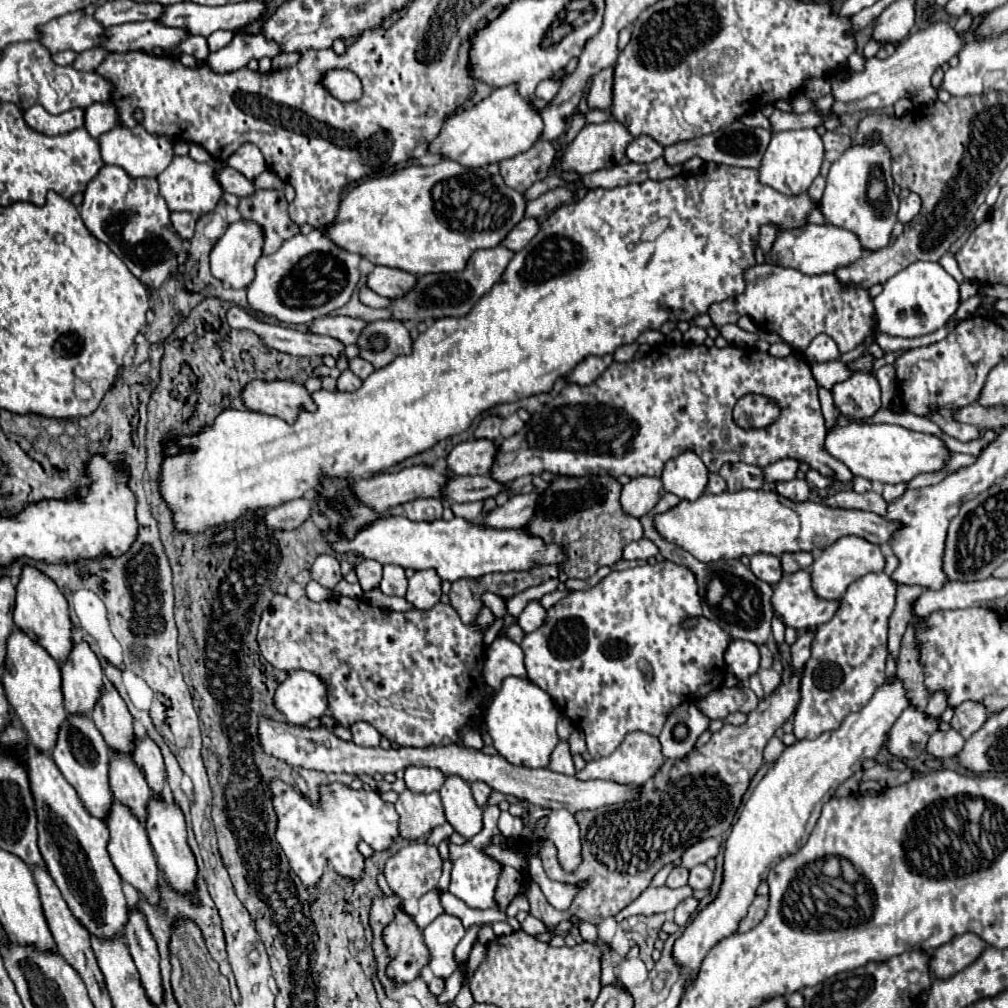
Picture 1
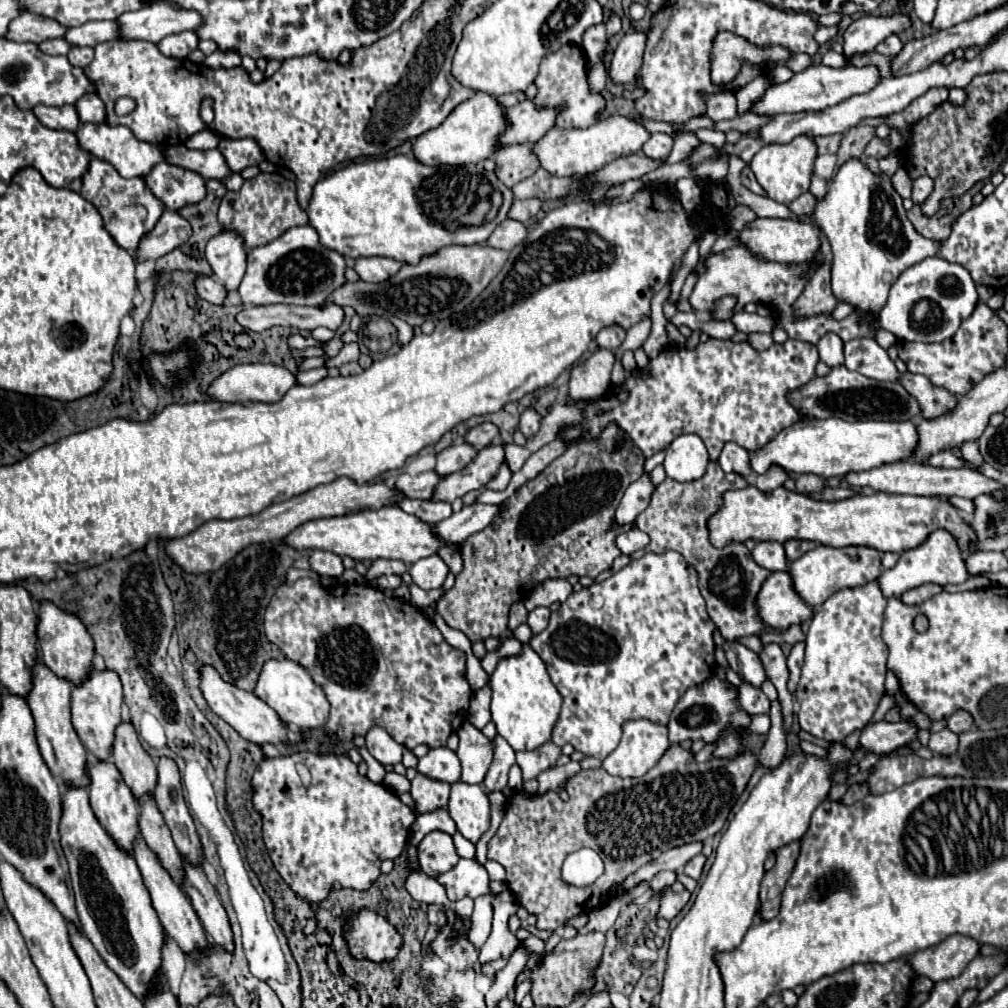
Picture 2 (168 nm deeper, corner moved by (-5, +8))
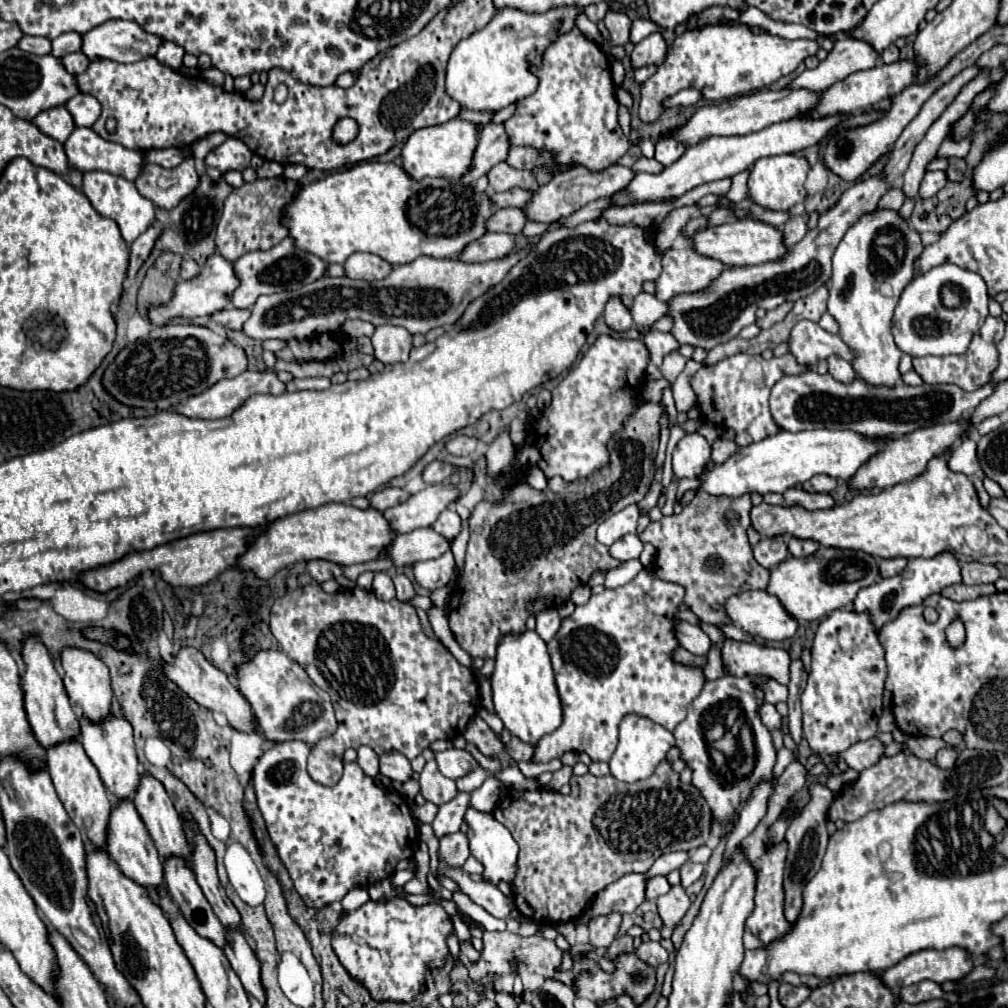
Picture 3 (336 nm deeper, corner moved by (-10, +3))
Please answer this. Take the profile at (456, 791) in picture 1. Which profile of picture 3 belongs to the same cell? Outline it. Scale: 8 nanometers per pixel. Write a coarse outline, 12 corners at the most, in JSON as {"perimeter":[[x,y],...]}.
{"perimeter":[[467,810],[471,854],[491,884],[515,878],[519,846],[491,814]]}

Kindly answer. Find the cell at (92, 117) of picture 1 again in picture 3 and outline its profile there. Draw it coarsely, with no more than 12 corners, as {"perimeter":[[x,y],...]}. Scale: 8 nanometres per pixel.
{"perimeter":[[83,92],[69,98],[65,108],[75,126],[93,126],[101,104]]}

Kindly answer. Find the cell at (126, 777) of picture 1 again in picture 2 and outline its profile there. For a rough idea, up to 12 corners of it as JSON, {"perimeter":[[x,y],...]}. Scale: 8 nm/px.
{"perimeter":[[154,797],[138,801],[140,835],[182,881],[182,859]]}

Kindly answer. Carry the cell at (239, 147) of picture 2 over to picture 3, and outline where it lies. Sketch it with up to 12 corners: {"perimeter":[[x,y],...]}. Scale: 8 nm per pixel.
{"perimeter":[[237,138],[209,152],[205,166],[245,170],[253,152]]}

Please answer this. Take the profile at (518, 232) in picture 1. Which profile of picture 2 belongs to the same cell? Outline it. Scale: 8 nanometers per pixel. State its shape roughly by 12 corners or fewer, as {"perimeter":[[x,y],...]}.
{"perimeter":[[506,219],[486,243],[512,251],[526,239],[520,221]]}

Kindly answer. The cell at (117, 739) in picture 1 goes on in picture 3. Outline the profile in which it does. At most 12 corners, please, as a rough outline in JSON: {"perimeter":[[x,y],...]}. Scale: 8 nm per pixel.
{"perimeter":[[141,778],[133,796],[163,860],[189,864],[193,844],[163,784]]}

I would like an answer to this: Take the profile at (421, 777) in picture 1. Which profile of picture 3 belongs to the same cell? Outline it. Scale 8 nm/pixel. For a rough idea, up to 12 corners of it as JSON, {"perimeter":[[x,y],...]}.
{"perimeter":[[459,748],[437,752],[441,774],[451,780],[479,766],[471,752]]}

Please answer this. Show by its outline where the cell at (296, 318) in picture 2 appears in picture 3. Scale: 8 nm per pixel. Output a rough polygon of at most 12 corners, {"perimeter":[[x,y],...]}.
{"perimeter":[[223,308],[209,316],[225,330],[241,330],[249,310]]}

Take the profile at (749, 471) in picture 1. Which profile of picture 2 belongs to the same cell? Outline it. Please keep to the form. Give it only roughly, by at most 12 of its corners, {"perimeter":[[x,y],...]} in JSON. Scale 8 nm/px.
{"perimeter":[[726,443],[718,463],[724,473],[750,475],[750,453]]}

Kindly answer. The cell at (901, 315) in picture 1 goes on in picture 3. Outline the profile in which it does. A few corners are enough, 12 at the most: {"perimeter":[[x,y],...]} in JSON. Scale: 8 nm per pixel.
{"perimeter":[[943,264],[907,284],[893,336],[911,358],[963,354],[983,278]]}

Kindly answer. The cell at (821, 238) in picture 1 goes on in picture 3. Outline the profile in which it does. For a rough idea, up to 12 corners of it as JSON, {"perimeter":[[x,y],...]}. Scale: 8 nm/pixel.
{"perimeter":[[735,220],[699,228],[693,250],[723,266],[781,258],[771,224]]}

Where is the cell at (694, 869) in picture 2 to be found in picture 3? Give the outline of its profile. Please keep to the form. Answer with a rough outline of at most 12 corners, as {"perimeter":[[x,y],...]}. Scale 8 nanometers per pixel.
{"perimeter":[[685,862],[681,886],[689,888],[703,874],[703,864]]}

